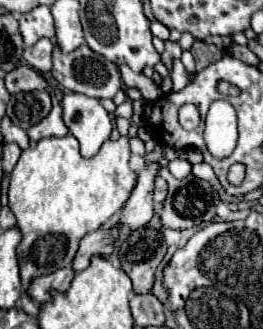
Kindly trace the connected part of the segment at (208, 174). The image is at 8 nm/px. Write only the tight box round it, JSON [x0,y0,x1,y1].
[192,162,222,191]

